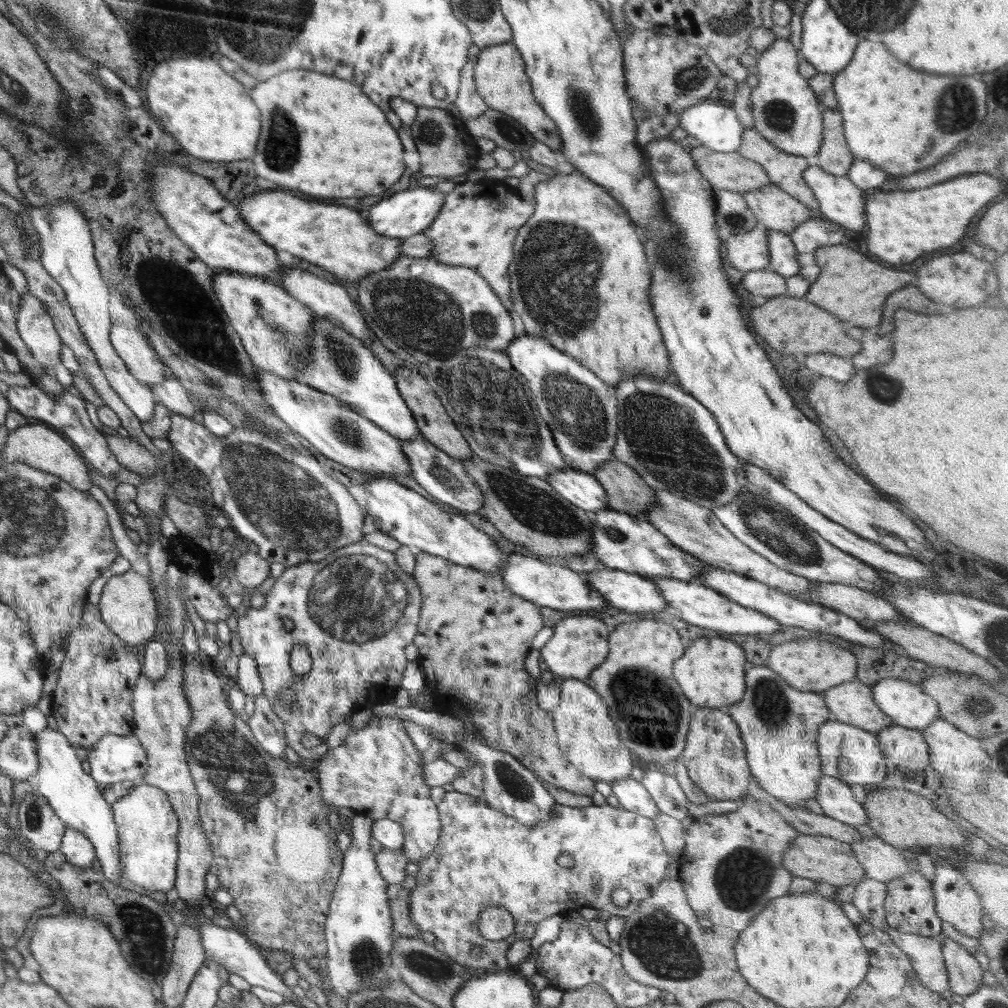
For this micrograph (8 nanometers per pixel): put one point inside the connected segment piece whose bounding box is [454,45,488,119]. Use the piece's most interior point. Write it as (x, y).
(470, 105)

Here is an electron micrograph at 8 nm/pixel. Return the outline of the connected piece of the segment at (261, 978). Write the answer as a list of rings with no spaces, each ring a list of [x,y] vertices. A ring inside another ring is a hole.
[[[200,923],[197,928],[201,931],[201,945],[208,958],[218,962],[218,964],[221,964],[230,972],[242,976],[251,986],[261,986],[266,990],[278,992],[286,1000],[290,1002],[295,1001],[294,1003],[298,1004],[298,1001],[296,1001],[297,996],[292,993],[291,987],[283,981],[280,974],[276,973],[268,965],[268,961],[259,953],[260,948],[247,939],[238,927],[224,928],[223,926],[216,926],[214,923]]]

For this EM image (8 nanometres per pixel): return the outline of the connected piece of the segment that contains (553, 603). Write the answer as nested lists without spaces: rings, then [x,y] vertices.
[[[516,553],[508,554],[508,563],[500,575],[512,594],[538,607],[556,610],[600,610],[604,606],[609,606],[596,590],[589,588],[584,574],[550,564],[545,559],[528,558]]]

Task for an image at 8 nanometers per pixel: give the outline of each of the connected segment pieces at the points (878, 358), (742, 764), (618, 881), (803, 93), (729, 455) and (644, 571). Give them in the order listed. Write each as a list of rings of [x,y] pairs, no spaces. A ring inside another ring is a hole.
[[[848,328],[846,334],[862,342],[862,350],[851,356],[856,370],[886,364],[888,360],[892,360],[893,341],[886,336],[880,336],[876,328]]]
[[[696,708],[689,722],[685,747],[680,758],[694,784],[715,800],[737,801],[747,792],[748,784],[753,780],[737,722],[720,709]]]
[[[446,791],[437,809],[442,830],[438,846],[426,858],[415,862],[418,864],[418,872],[415,876],[417,883],[409,890],[410,918],[420,934],[429,938],[440,952],[478,973],[509,970],[506,951],[518,940],[534,938],[540,922],[551,916],[565,916],[589,906],[616,916],[629,917],[638,908],[639,902],[648,898],[667,877],[666,868],[670,858],[653,820],[620,806],[612,807],[606,803],[603,806],[593,804],[578,808],[557,803],[551,820],[543,820],[534,826],[524,826],[514,817],[498,812],[481,799],[456,791]],[[564,852],[574,859],[574,867],[560,867],[556,863],[559,854]],[[618,888],[630,892],[630,903],[626,907],[612,903],[610,894]],[[493,904],[506,908],[516,921],[514,932],[497,941],[484,938],[478,928],[481,910]],[[475,946],[484,949],[481,957],[470,955]]]
[[[777,38],[756,59],[758,86],[752,90],[753,129],[780,151],[813,159],[822,142],[823,119],[818,96],[799,74],[796,48],[787,38]]]
[[[642,375],[635,376],[617,384],[615,399],[618,430],[613,459],[633,468],[649,487],[670,491],[678,498],[690,499],[708,509],[730,504],[735,496],[751,487],[742,461],[728,448],[714,415],[679,385],[658,382]]]
[[[614,509],[594,512],[593,530],[591,530],[591,551],[596,554],[605,567],[622,570],[629,574],[651,578],[676,578],[693,582],[710,565],[680,550],[668,537],[665,537],[650,521],[632,516]]]

